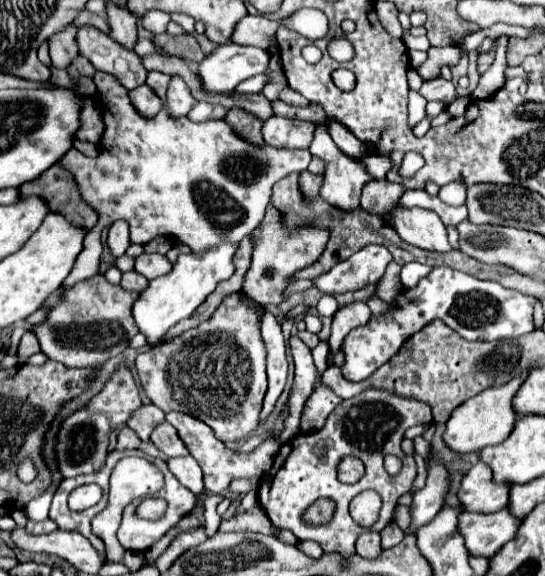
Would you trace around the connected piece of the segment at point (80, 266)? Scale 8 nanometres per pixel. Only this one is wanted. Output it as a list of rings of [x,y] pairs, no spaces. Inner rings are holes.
[[[97,71],[93,81],[99,89],[105,121],[101,153],[91,159],[73,147],[59,163],[75,175],[83,199],[99,211],[99,223],[87,233],[83,250],[60,289],[69,289],[98,273],[103,252],[101,229],[109,227],[115,219],[129,221],[131,243],[139,245],[147,245],[159,235],[179,239],[193,253],[207,251],[221,241],[239,243],[261,223],[271,199],[271,187],[289,173],[305,171],[311,161],[309,151],[247,143],[231,131],[225,119],[193,123],[187,117],[173,119],[163,111],[147,119],[135,111],[125,87],[119,87],[115,77]],[[235,157],[251,157],[259,163],[259,171],[249,185],[239,183],[227,171],[229,159]],[[233,209],[243,209],[243,215],[239,219],[225,217]]]

